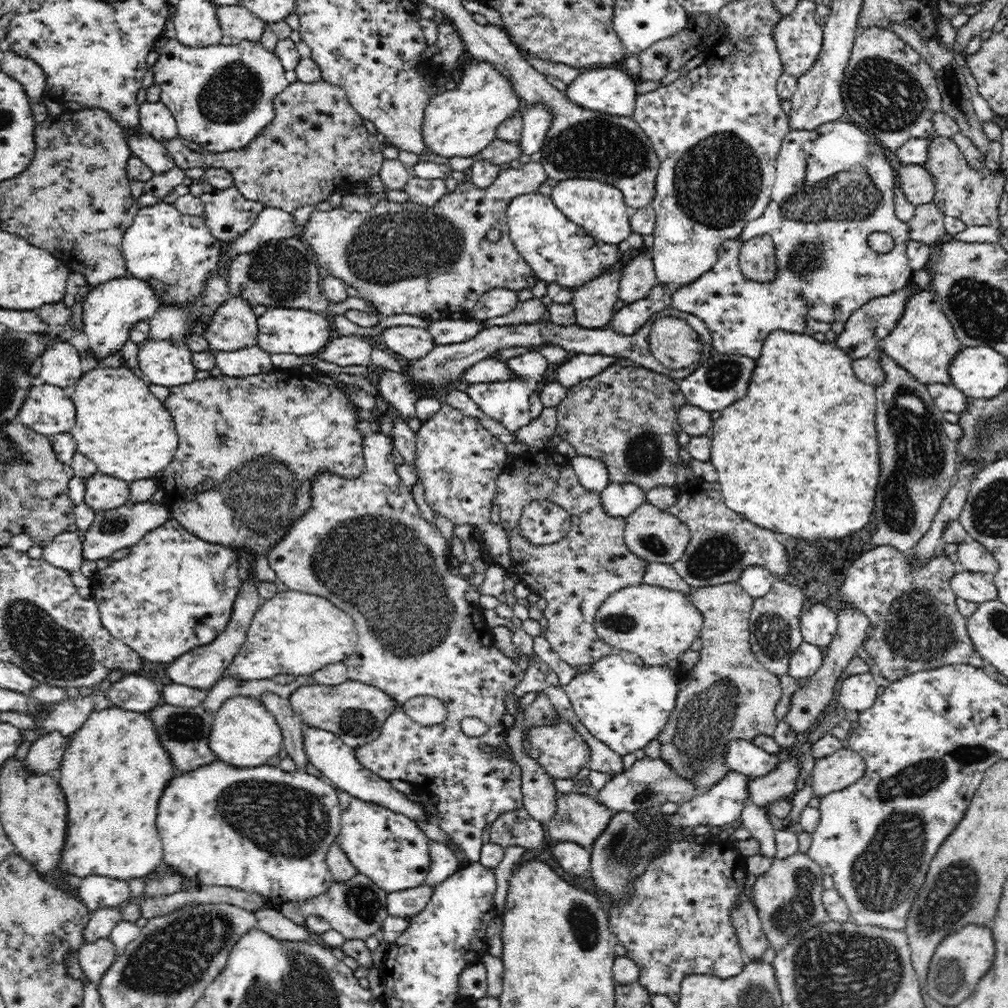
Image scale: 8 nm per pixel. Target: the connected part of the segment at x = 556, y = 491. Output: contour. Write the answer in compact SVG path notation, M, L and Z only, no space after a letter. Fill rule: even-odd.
M528 451L522 453L522 456L514 456L512 460L508 461L506 464L506 468L496 477L496 502L498 504L498 510L500 511L500 519L499 524L501 524L501 528L505 530L507 533L507 544L509 544L510 556L512 560L512 569L517 573L518 580L523 582L528 586L530 592L537 594L540 596L542 600L542 612L543 616L547 620L547 628L543 637L548 640L552 650L558 653L558 656L561 660L569 664L571 667L589 667L590 664L595 663L599 658L602 658L606 654L610 654L615 652L616 650L611 647L609 644L604 642L603 640L599 640L598 634L595 633L593 629L593 618L599 609L599 606L611 595L613 592L624 588L625 586L638 586L639 584L644 583L644 574L646 570L646 566L648 566L649 562L642 557L635 555L630 551L628 546L626 546L624 540L625 534L625 526L626 521L625 518L610 516L606 512L606 508L602 506L602 498L601 493L590 491L582 486L582 483L578 480L576 473L572 470L572 466L570 466L570 462L568 462L568 458L566 456L560 456L560 454L556 454L556 452L536 452L534 454L532 451ZM534 501L550 501L553 504L557 504L561 506L564 511L568 511L570 513L571 525L569 531L559 540L552 544L548 545L534 545L534 542L530 542L529 538L522 537L520 534L520 529L518 529L518 522L520 521L521 515L523 514L525 507L530 505Z

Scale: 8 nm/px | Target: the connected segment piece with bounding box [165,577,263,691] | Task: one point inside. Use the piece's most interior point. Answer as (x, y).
(201, 667)

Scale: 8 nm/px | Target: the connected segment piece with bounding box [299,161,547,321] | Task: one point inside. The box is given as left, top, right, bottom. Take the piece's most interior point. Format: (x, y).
(436, 262)

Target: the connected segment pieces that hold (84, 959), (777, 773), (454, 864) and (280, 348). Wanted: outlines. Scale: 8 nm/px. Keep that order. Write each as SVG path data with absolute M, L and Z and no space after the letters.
M110 937L82 945L79 948L79 965L84 974L81 984L90 982L90 984L98 985L104 972L112 966L115 958L114 943Z
M793 754L764 777L754 777L748 782L748 802L756 806L768 806L771 802L786 798L796 792L796 778L800 762Z
M430 839L428 841L428 849L431 863L428 867L428 874L424 884L429 887L435 887L459 870L459 863L453 851L443 843Z
M272 308L257 318L257 345L270 354L316 355L335 337L332 319L324 314L296 308Z

